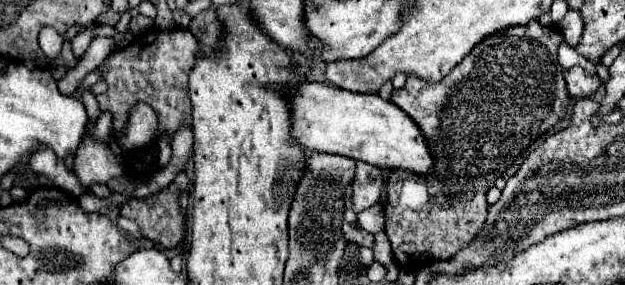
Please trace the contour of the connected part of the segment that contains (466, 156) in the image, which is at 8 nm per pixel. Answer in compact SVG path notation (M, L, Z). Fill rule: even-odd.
M531 19L527 25L515 25L485 37L451 69L451 75L439 83L427 83L417 75L409 75L401 89L393 89L391 101L407 111L407 115L415 117L415 123L419 123L423 135L427 135L431 153L435 155L435 171L427 177L417 177L409 171L393 171L389 177L389 183L399 183L399 195L387 195L385 233L399 265L415 269L437 259L449 259L459 249L467 247L487 219L487 191L495 185L495 179L523 149L563 119L571 99L565 89L563 67L557 61L561 41L563 35L555 27L543 27L537 19ZM403 183L411 189L415 187L415 191L409 195L403 193Z

